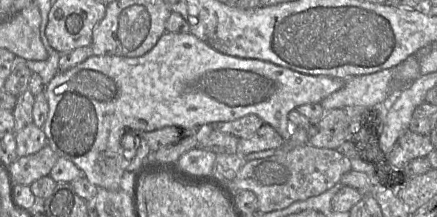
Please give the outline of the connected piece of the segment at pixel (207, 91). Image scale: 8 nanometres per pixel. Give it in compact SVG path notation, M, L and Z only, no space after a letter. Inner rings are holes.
M165 32L157 44L143 56L91 56L65 72L58 72L44 89L49 110L42 130L47 145L59 157L73 162L90 183L98 188L129 193L130 173L122 170L129 164L122 141L124 134L140 134L170 126L188 130L255 114L287 141L297 132L295 124L289 121L288 114L300 105L320 103L341 89L345 80L308 75L259 59L229 56L191 33Z

